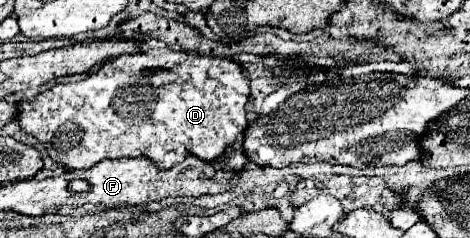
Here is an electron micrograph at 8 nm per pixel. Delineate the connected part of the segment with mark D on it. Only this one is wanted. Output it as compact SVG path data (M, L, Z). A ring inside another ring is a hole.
M149 39L143 43L142 47L133 52L133 54L123 54L119 58L113 58L109 62L105 62L97 72L93 72L91 76L87 76L85 80L79 80L79 82L67 82L67 84L55 84L53 88L37 94L33 98L33 102L29 100L21 100L19 106L17 106L17 122L21 126L23 132L27 132L29 136L37 138L49 152L49 156L53 158L55 164L67 168L67 170L79 170L79 168L89 168L89 166L95 166L97 162L105 160L105 158L137 158L137 156L145 156L153 162L155 168L161 168L161 170L169 170L173 168L175 164L183 162L189 154L205 160L205 162L215 162L223 156L225 148L231 146L237 136L247 128L247 110L245 110L245 104L249 100L249 78L243 70L243 66L239 62L235 62L233 58L214 57L214 56L191 56L187 52L181 50L174 51L169 50L164 42L155 39ZM148 69L150 72L143 74L143 70Z

